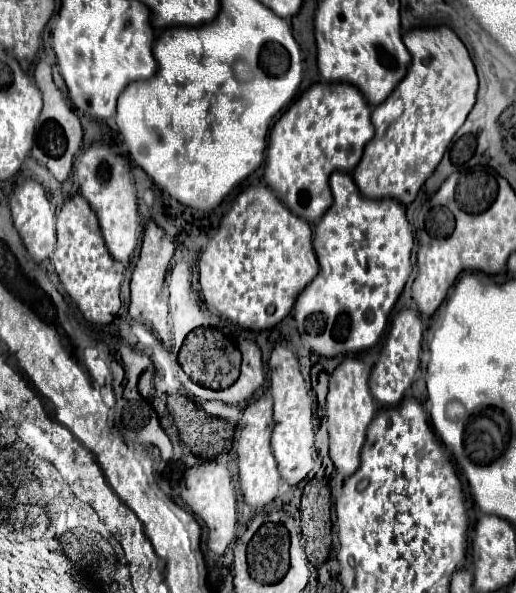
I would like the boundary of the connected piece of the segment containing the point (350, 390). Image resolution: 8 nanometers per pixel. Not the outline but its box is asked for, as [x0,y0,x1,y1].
[326,357,376,477]

